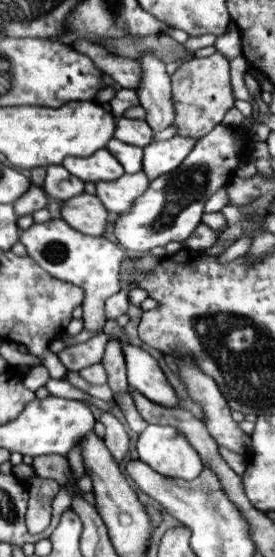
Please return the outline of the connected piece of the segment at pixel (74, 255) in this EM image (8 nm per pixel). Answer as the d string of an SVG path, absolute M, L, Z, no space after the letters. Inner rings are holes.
M49 220L43 224L33 224L29 230L21 232L23 246L27 254L43 266L51 276L71 282L85 290L83 300L83 330L87 332L103 332L105 326L105 300L119 292L119 260L129 254L123 252L117 244L109 242L103 236L85 236L63 220Z

